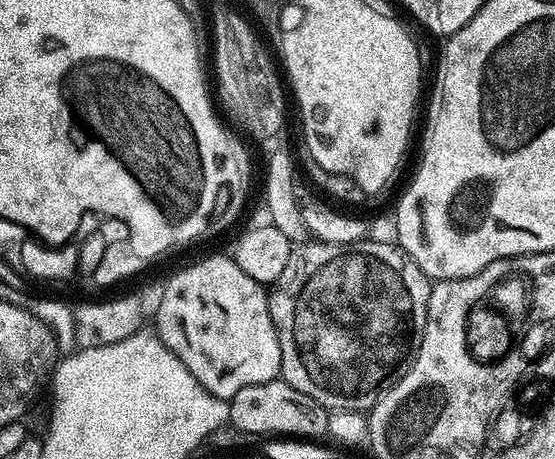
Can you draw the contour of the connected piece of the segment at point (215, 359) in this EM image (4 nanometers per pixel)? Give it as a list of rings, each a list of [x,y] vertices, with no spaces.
[[[227,254],[200,257],[200,267],[194,267],[191,271],[185,271],[182,275],[172,280],[172,285],[168,288],[168,293],[164,297],[163,306],[160,307],[160,331],[161,335],[164,335],[164,339],[167,340],[168,346],[172,347],[170,353],[174,353],[174,357],[178,357],[178,361],[182,361],[182,365],[186,365],[186,369],[190,369],[192,376],[208,392],[219,399],[231,401],[234,393],[238,393],[238,389],[242,389],[246,385],[262,385],[280,375],[280,346],[278,345],[278,337],[270,317],[268,296],[253,286],[253,282],[250,281],[246,273],[242,273],[242,269],[238,269],[238,265]]]

